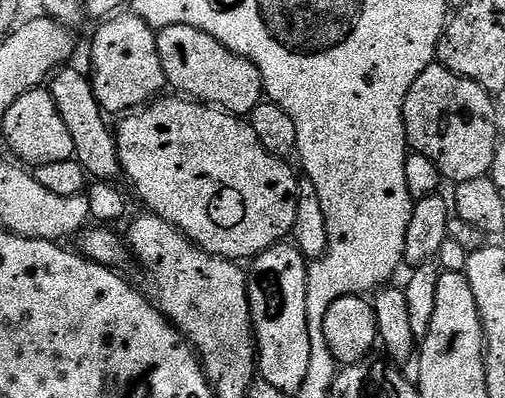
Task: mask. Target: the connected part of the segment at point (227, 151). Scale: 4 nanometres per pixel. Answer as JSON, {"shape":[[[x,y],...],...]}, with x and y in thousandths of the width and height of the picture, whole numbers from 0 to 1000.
{"shape":[[[366,239],[335,241],[313,241],[301,259],[257,281],[242,302],[250,304],[240,317],[230,317],[228,324],[240,422],[246,442],[250,447],[255,442],[263,452],[263,465],[271,472],[273,490],[303,523],[297,528],[309,543],[321,545],[325,555],[345,565],[374,603],[384,606],[398,626],[428,646],[446,646],[451,656],[477,661],[483,658],[483,646],[505,651],[521,631],[558,613],[588,568],[588,533],[592,530],[592,505],[596,500],[596,455],[592,452],[590,427],[586,422],[580,427],[572,417],[574,407],[570,402],[537,389],[537,379],[529,379],[529,369],[521,369],[521,359],[513,359],[513,339],[505,339],[499,314],[493,312],[483,291],[450,284],[446,276],[430,271],[428,264],[410,264],[404,254],[376,249]]]}

